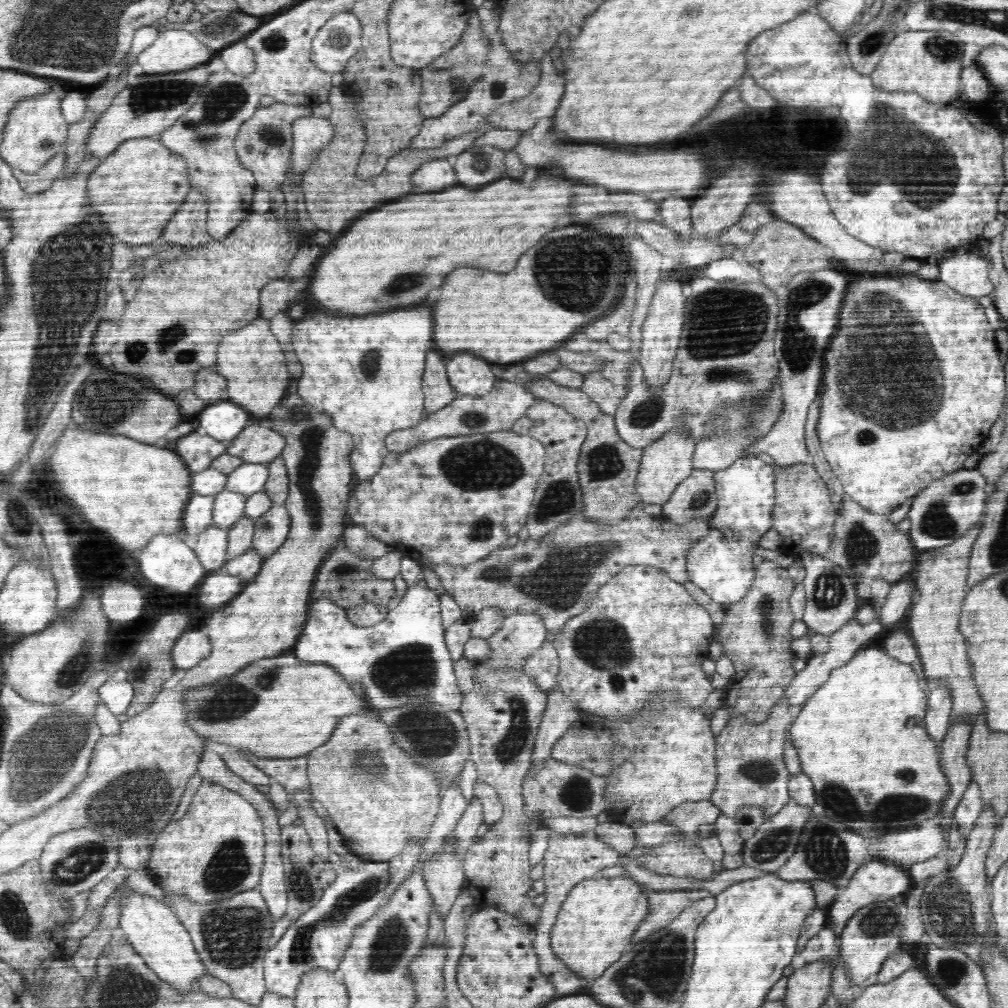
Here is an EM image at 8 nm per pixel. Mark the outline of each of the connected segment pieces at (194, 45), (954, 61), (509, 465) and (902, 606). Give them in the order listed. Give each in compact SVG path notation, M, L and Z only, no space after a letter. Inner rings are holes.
M168 26L168 30L160 32L154 44L145 48L138 56L144 74L160 74L160 72L178 72L194 68L208 62L210 56L217 54L204 43L178 26Z
M940 29L923 31L902 31L898 33L886 48L886 52L881 56L876 68L869 74L871 81L879 89L888 92L900 91L916 92L923 96L924 100L936 102L936 104L948 104L962 94L961 72L962 58L964 57L964 45L956 34L941 31Z
M513 431L472 433L470 436L449 436L424 441L409 448L406 452L388 452L384 457L380 470L373 477L358 482L348 499L347 513L354 524L364 525L364 528L367 528L378 540L388 543L392 548L402 552L404 556L416 560L423 569L424 576L426 576L425 584L428 584L428 588L432 588L432 569L426 567L428 564L432 564L432 567L436 564L466 567L468 564L478 562L478 560L484 560L486 556L502 547L510 537L519 534L519 530L527 524L533 496L535 495L540 475L544 472L544 461L545 446L539 440L532 438L529 434L520 435Z
M912 582L892 583L884 604L878 609L877 620L884 627L900 622L913 603L915 585Z

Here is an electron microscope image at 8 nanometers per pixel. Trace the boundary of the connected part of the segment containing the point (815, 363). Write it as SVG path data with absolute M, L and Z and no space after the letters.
M835 270L800 272L778 293L779 316L776 332L775 357L780 367L780 385L784 407L770 432L745 450L746 456L762 453L773 458L774 465L787 467L796 463L812 463L804 442L804 425L808 407L820 392L823 374L824 346L829 346L832 332L839 322L841 302L844 302L848 282Z

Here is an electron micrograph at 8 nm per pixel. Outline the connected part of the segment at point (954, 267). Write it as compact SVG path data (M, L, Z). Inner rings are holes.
M963 251L940 264L939 278L956 292L980 299L995 290L989 276L989 264L988 257Z

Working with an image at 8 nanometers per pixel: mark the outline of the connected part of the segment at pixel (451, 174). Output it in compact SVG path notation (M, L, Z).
M449 158L432 159L422 164L412 174L412 180L416 180L416 194L444 190L458 182L455 167L450 164Z

